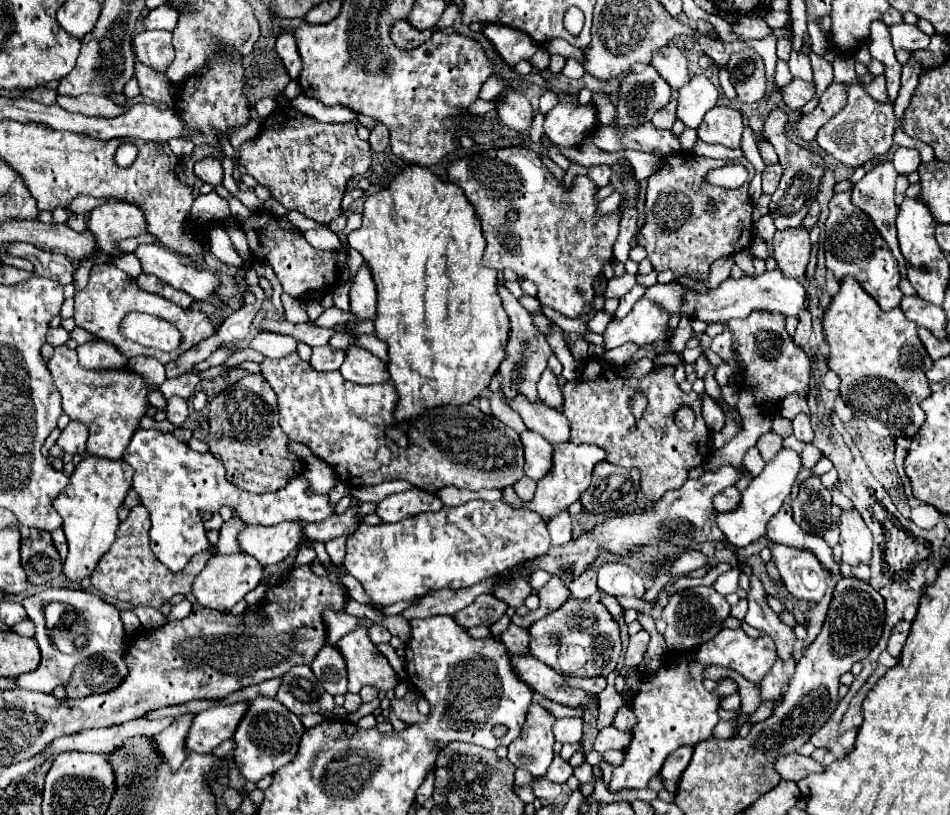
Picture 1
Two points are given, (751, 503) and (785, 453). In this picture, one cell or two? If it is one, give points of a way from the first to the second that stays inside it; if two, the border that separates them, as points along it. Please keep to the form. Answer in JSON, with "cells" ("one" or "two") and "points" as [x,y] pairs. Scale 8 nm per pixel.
{"cells":"one","points":[[777,481]]}

